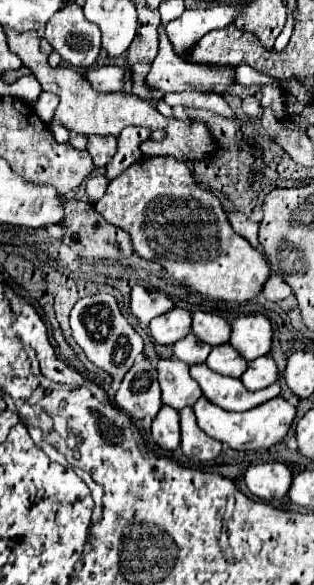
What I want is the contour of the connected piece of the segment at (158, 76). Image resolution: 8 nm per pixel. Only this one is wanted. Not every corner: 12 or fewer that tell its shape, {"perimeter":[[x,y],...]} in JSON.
{"perimeter":[[159,26],[159,50],[145,78],[163,94],[223,94],[233,68],[187,64]]}

